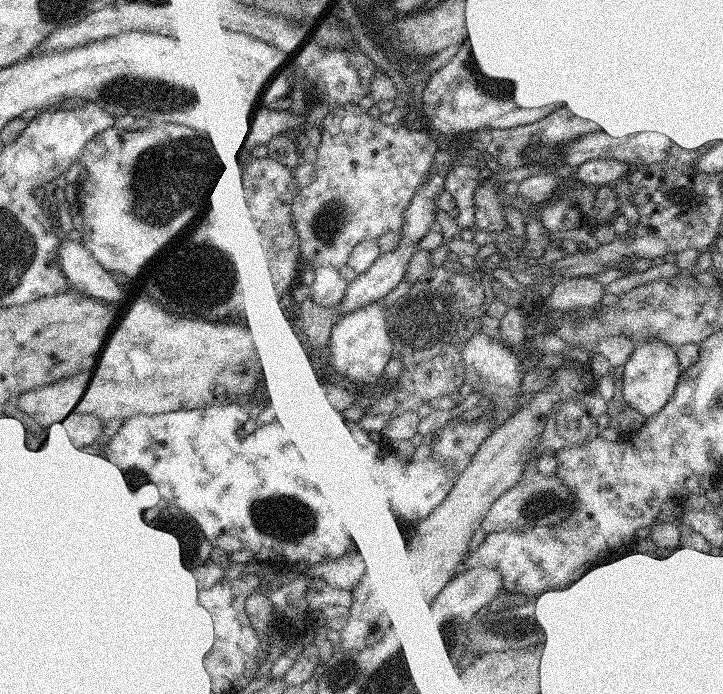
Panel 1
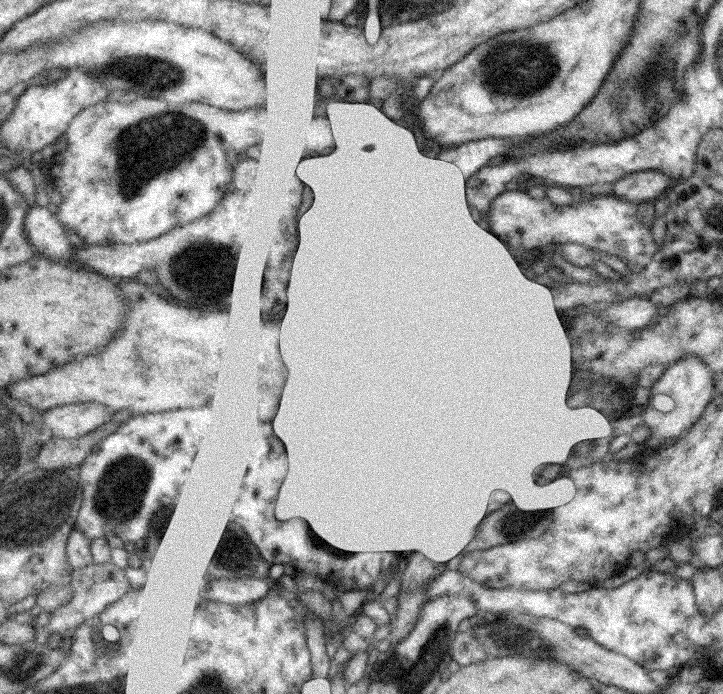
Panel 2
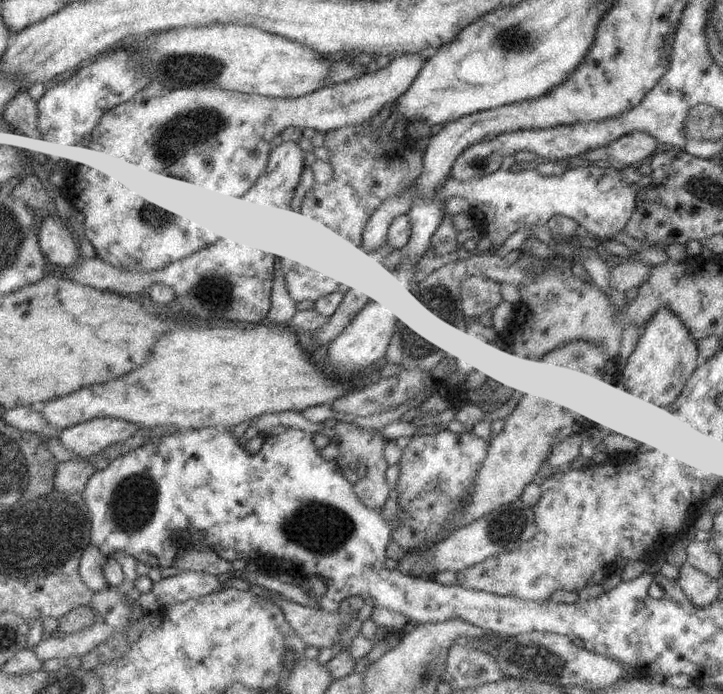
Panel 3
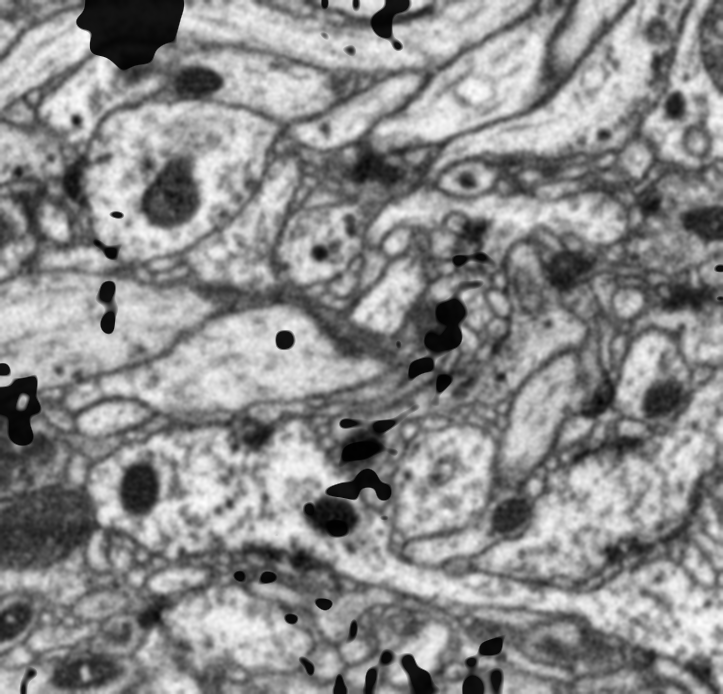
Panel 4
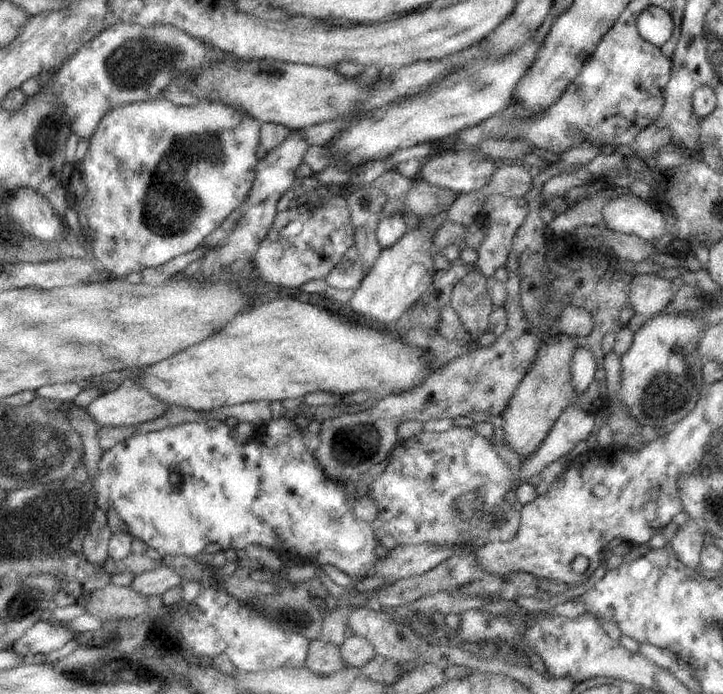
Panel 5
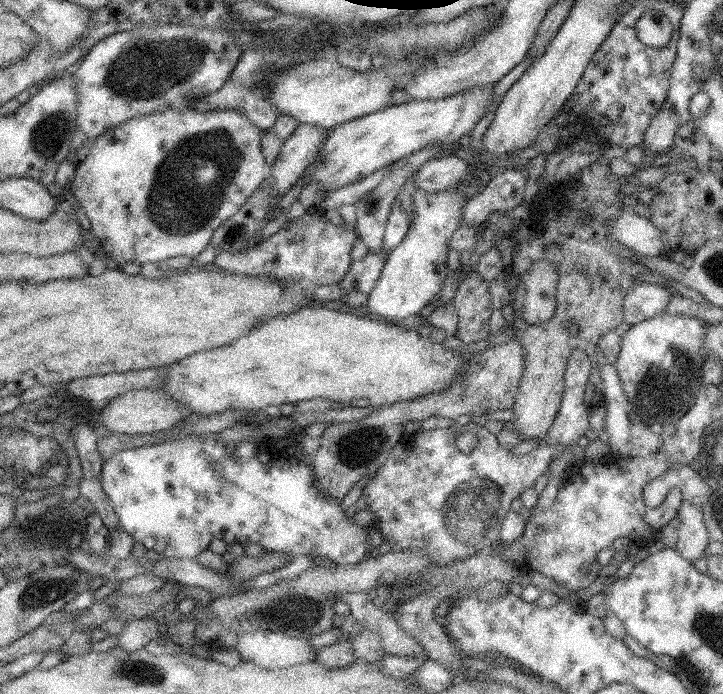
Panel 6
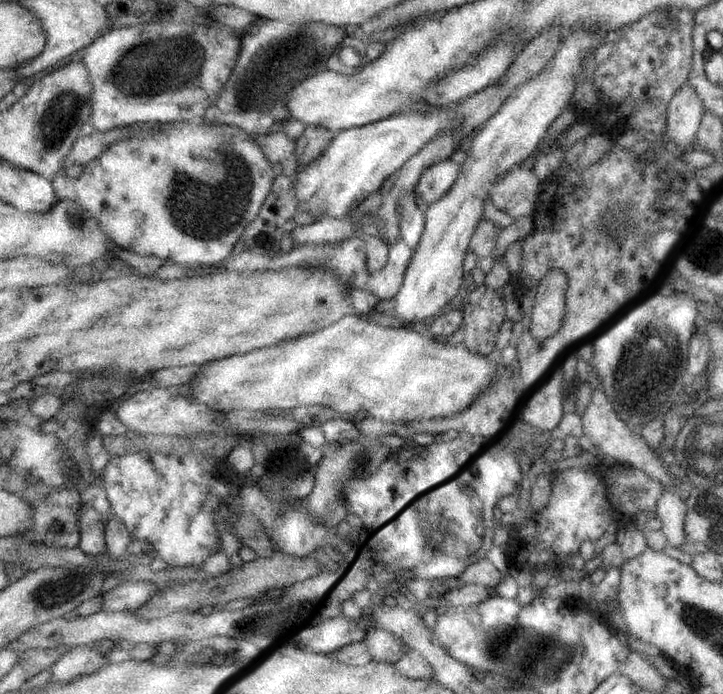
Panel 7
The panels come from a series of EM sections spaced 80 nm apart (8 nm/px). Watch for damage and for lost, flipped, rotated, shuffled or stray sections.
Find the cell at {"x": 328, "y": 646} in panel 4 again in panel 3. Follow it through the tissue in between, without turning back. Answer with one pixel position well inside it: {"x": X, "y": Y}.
{"x": 307, "y": 683}

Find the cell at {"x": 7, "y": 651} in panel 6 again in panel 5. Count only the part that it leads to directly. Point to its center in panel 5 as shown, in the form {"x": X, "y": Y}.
{"x": 43, "y": 637}

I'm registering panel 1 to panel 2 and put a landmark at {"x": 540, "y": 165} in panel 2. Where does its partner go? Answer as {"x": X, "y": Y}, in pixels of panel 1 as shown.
{"x": 520, "y": 154}

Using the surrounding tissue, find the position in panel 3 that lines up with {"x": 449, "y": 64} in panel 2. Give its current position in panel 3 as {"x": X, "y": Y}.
{"x": 447, "y": 33}

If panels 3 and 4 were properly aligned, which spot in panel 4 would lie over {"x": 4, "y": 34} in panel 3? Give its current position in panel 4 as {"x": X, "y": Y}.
{"x": 3, "y": 37}

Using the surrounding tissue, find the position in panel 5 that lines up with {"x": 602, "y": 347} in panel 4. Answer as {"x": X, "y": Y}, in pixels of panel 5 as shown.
{"x": 609, "y": 343}

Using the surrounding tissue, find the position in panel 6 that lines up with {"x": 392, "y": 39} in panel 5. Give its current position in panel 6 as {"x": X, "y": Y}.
{"x": 393, "y": 42}

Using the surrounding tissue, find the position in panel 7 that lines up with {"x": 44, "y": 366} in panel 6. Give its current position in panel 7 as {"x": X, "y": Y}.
{"x": 49, "y": 362}

